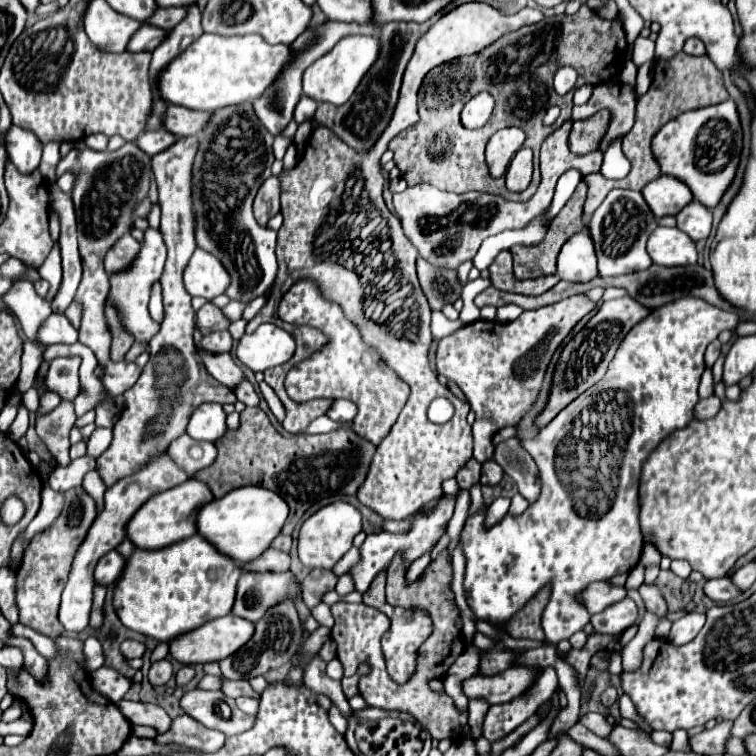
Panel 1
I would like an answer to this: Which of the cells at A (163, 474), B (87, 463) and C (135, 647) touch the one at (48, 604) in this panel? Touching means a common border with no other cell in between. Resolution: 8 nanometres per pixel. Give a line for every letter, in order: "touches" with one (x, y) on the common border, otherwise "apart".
A: touches (68, 576)
B: touches (72, 488)
C: apart

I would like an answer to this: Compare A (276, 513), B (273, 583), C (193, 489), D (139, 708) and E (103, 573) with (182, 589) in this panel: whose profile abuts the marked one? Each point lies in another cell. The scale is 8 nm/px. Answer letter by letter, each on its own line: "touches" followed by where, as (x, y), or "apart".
A: touches (218, 548)
B: touches (235, 591)
C: touches (166, 546)
D: apart
E: touches (122, 571)

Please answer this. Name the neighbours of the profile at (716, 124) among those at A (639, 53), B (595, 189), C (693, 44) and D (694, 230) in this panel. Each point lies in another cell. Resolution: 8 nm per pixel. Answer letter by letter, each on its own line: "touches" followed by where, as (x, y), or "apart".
A: apart
B: touches (670, 120)
C: apart
D: touches (703, 204)

